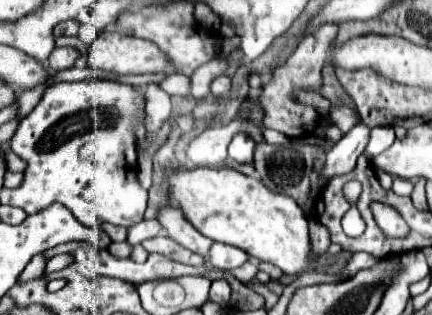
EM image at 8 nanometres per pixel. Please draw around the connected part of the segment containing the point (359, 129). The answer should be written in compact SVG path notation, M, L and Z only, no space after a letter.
M358 123L346 135L342 135L342 139L326 153L320 187L324 187L324 183L328 183L332 175L342 175L352 171L356 167L358 155L364 153L368 141L370 141L370 127L366 127L364 123Z

